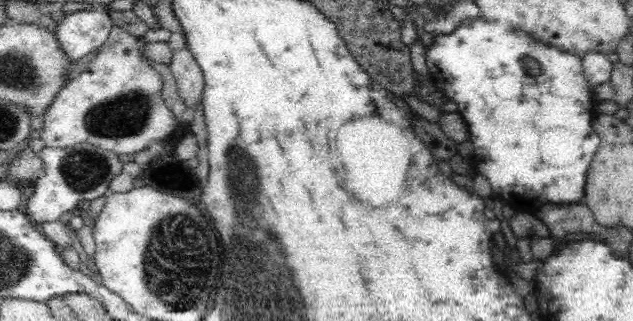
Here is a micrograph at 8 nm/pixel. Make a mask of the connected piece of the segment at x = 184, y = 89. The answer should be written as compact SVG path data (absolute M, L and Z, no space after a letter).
M184 46L172 50L169 66L176 80L177 93L184 100L187 109L192 110L201 101L205 87L204 76L196 58Z

